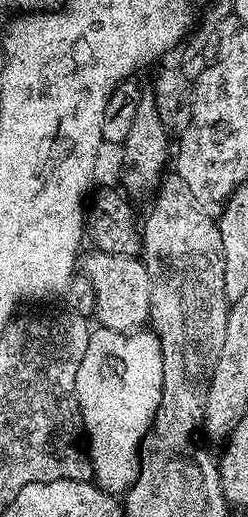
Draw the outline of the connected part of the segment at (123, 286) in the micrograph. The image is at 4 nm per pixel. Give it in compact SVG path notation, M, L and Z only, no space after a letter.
M97 249L91 255L83 254L80 259L81 274L92 281L94 290L93 318L113 331L133 333L147 326L152 306L152 281L148 277L145 262L135 255L104 253Z

